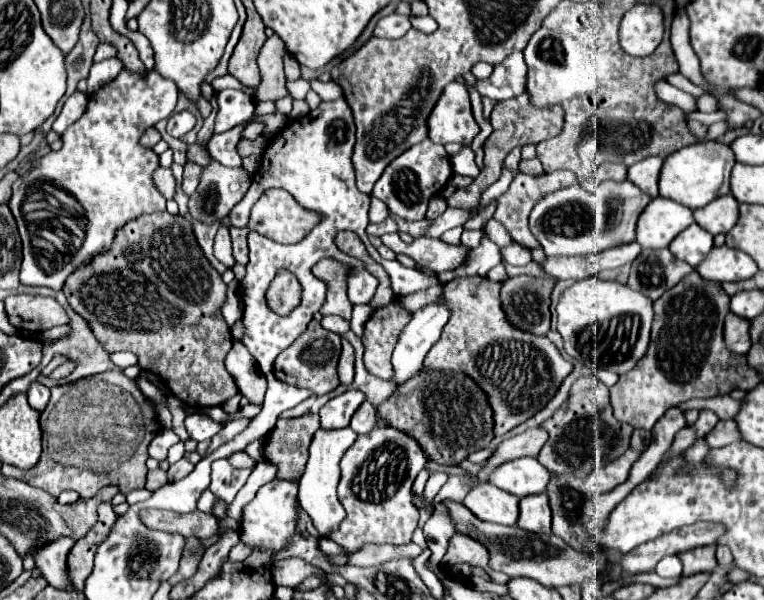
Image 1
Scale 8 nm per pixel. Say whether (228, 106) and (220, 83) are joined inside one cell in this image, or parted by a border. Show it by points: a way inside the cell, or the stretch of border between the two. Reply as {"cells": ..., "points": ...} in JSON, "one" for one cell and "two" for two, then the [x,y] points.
{"cells":"two","points":[[217,93],[226,89],[240,90],[254,100],[255,106]]}

